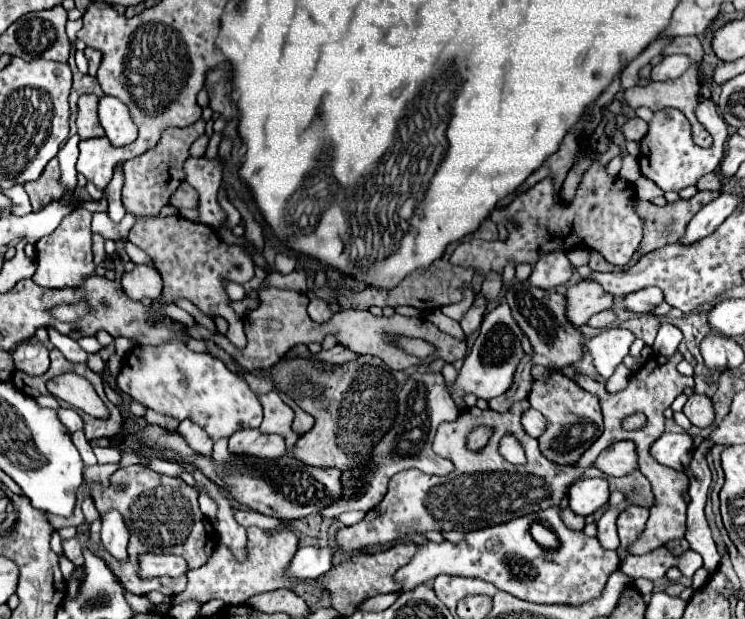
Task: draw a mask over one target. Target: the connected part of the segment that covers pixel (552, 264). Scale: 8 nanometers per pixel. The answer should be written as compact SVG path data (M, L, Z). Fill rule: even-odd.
M555 251L553 255L545 255L545 259L533 267L529 283L541 289L557 289L559 285L565 285L573 273L575 269L567 255L563 251Z

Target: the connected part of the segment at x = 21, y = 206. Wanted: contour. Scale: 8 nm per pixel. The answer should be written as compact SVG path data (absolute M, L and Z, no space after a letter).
M15 185L15 187L7 189L5 193L11 195L11 201L13 201L13 213L15 213L15 215L31 213L31 203L29 203L29 197L27 197L23 185Z

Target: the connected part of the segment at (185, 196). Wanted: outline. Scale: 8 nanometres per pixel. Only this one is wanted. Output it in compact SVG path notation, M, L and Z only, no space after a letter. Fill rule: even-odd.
M181 183L177 191L171 195L171 205L177 209L195 209L197 207L197 191L189 183Z

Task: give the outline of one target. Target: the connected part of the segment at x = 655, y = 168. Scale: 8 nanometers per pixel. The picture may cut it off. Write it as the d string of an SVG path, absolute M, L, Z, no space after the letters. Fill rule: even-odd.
M707 99L697 105L695 115L713 135L713 145L709 149L703 149L693 141L691 123L677 109L657 111L649 123L649 133L641 141L641 155L639 155L641 173L651 181L655 181L663 191L681 191L689 185L695 185L697 179L701 179L703 175L717 171L725 157L725 141L729 133L727 133L727 123L717 113L717 105L711 99Z

